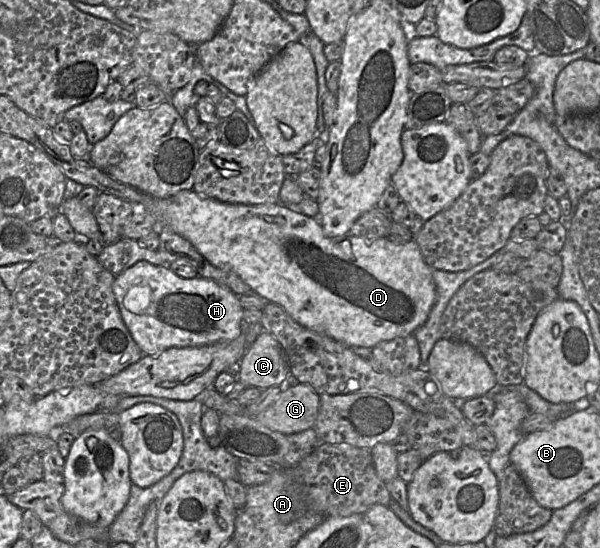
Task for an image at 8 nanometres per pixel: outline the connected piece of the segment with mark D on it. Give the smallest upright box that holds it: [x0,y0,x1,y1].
[144,189,436,348]

